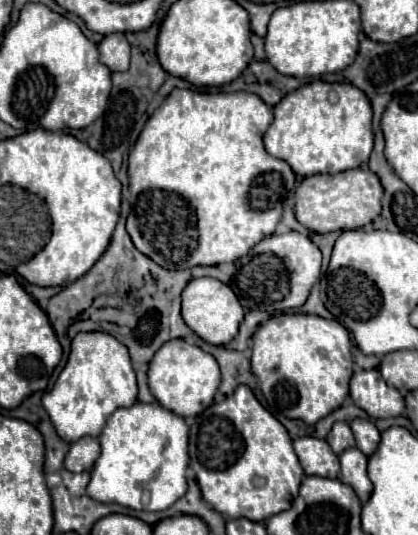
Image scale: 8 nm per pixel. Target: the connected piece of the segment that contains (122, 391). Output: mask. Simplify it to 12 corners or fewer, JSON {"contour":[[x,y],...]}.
{"contour":[[80,332],[42,404],[64,442],[136,402],[128,348]]}

